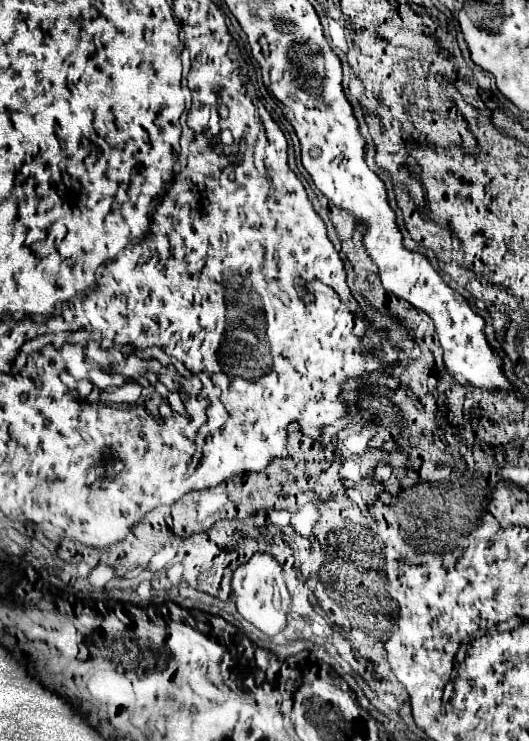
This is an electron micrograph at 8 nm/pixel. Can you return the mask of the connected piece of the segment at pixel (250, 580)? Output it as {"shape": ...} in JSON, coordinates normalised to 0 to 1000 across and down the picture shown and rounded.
{"shape":[[[507,748],[476,750],[465,764],[454,764],[442,772],[439,794],[442,794],[442,802],[446,802],[450,826],[473,842],[491,848],[507,858],[518,858],[518,856],[526,856],[529,850],[541,848],[544,821],[552,815],[552,807],[548,807],[541,785],[537,785],[533,767],[529,767],[529,761],[514,750],[507,750]]]}

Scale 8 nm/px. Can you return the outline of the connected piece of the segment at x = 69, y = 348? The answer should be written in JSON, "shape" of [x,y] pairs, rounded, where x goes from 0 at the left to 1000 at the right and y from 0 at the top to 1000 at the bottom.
{"shape":[[[123,463],[108,474],[119,478],[125,499],[142,513],[168,511],[168,498],[163,493],[161,476],[151,476],[151,464]]]}

